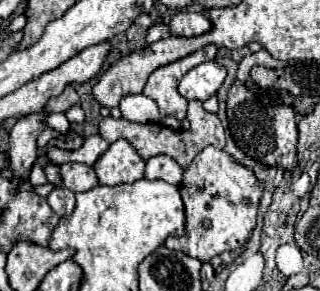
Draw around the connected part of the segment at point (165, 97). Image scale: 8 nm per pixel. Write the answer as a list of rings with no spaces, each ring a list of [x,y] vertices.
[[[207,46],[207,50],[197,50],[173,64],[157,68],[147,80],[143,94],[153,98],[161,110],[161,115],[174,116],[182,121],[187,114],[187,100],[177,92],[177,84],[197,64],[211,62],[217,56],[217,46]]]

